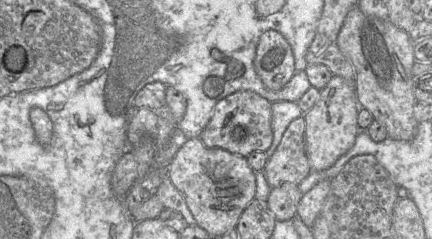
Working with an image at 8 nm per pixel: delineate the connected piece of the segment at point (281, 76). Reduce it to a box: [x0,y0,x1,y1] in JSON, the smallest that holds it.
[254,30,295,91]

